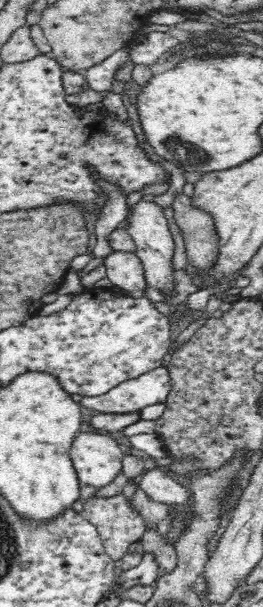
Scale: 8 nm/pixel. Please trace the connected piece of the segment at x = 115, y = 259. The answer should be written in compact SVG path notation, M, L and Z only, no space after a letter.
M112 251L104 258L106 276L114 290L126 290L133 298L145 297L146 276L141 259L133 252Z

